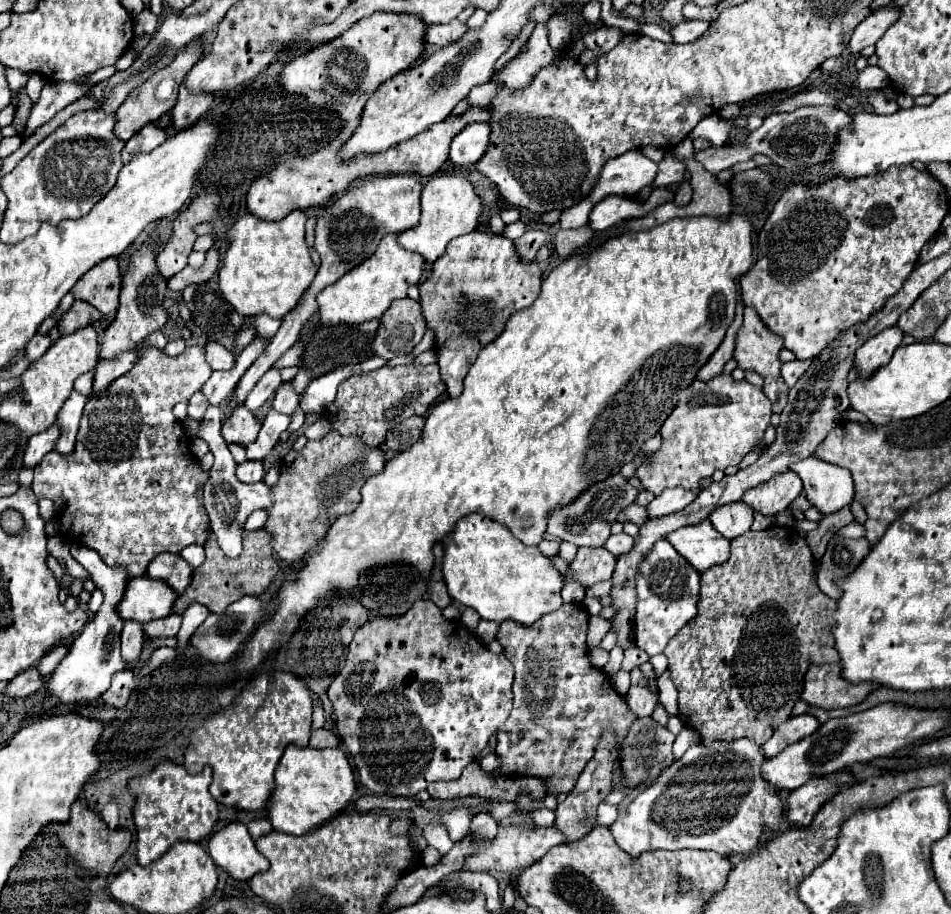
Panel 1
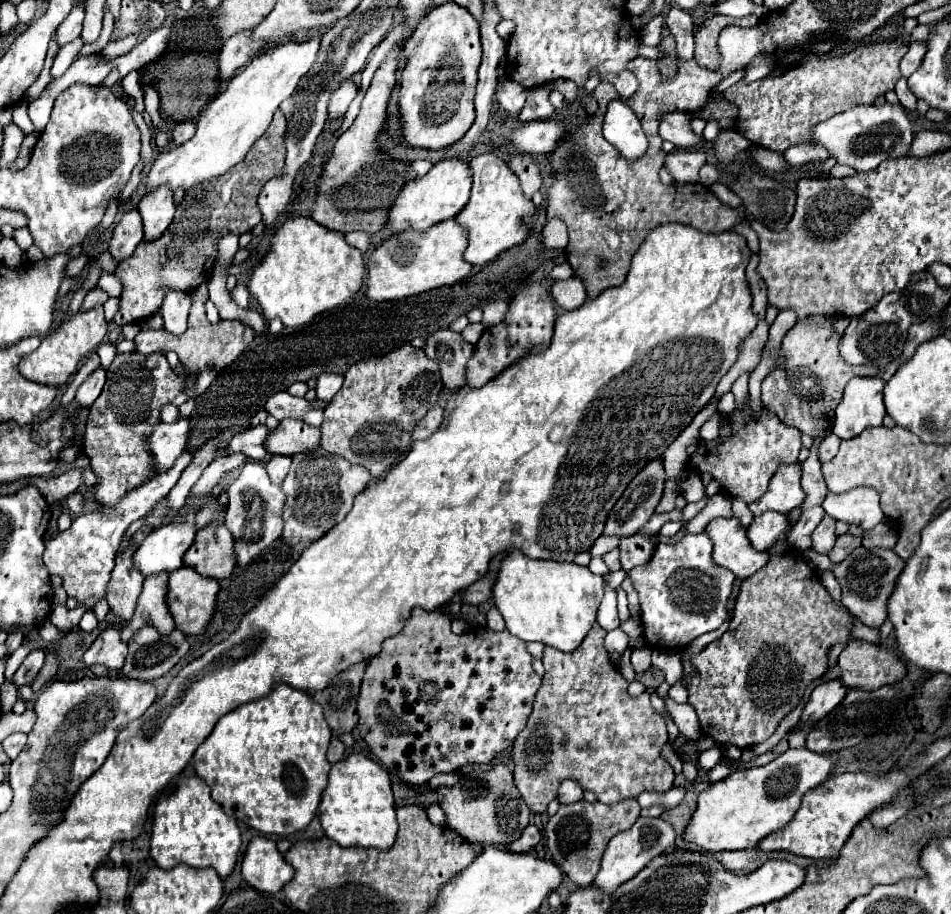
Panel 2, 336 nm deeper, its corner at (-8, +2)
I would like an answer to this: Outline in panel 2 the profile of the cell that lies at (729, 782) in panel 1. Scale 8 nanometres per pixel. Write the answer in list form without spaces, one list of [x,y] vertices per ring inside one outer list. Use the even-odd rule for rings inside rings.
[[[640,817],[630,829],[626,829],[624,833],[614,835],[610,839],[594,883],[604,893],[610,893],[620,883],[632,879],[636,873],[640,873],[654,857],[658,857],[662,853],[668,853],[672,849],[676,849],[676,831],[674,831],[674,827],[670,823],[666,823],[666,821],[662,821],[662,819],[642,819]]]

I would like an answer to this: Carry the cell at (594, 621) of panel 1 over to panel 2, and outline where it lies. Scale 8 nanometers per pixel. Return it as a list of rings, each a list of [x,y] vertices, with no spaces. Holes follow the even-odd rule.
[[[636,533],[632,537],[622,537],[618,549],[620,549],[622,569],[628,573],[632,567],[644,565],[646,561],[650,561],[650,555],[654,551],[652,535],[648,535],[648,533]]]

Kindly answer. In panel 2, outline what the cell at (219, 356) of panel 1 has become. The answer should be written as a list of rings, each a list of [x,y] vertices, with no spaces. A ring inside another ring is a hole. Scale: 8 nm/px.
[[[286,391],[276,393],[276,395],[270,397],[270,399],[266,401],[266,405],[264,405],[264,409],[266,409],[270,415],[274,415],[278,421],[280,421],[280,419],[286,419],[286,417],[300,419],[302,413],[304,413],[306,409],[312,409],[312,407],[324,409],[326,403],[324,403],[324,401],[318,401],[318,399],[306,401],[304,397],[292,397],[292,395],[288,395]]]

